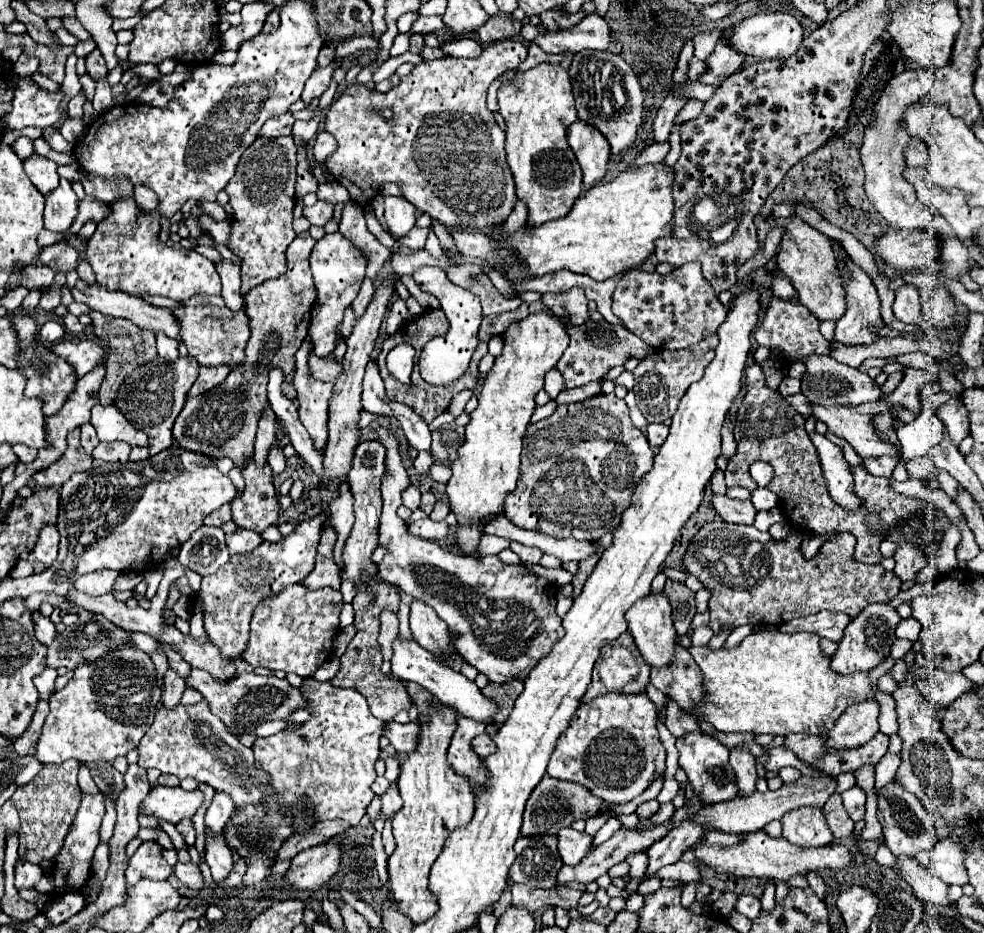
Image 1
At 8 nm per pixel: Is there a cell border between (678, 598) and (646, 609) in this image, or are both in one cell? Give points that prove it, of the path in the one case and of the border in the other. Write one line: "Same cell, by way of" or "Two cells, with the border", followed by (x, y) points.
Two cells, with the border (663, 593), (669, 599), (669, 604), (672, 606), (672, 617), (674, 620), (674, 625), (677, 634), (680, 637)

